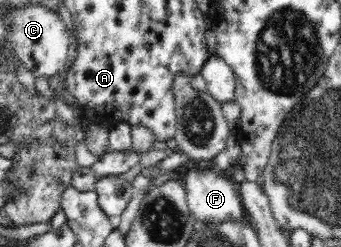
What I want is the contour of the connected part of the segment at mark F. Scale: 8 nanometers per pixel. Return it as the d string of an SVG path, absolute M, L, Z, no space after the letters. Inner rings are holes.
M209 167L205 170L198 168L188 168L181 179L187 198L187 205L190 212L200 221L246 221L246 214L243 210L243 204L240 195L236 192L234 182L230 181L229 175L222 177L212 172Z

